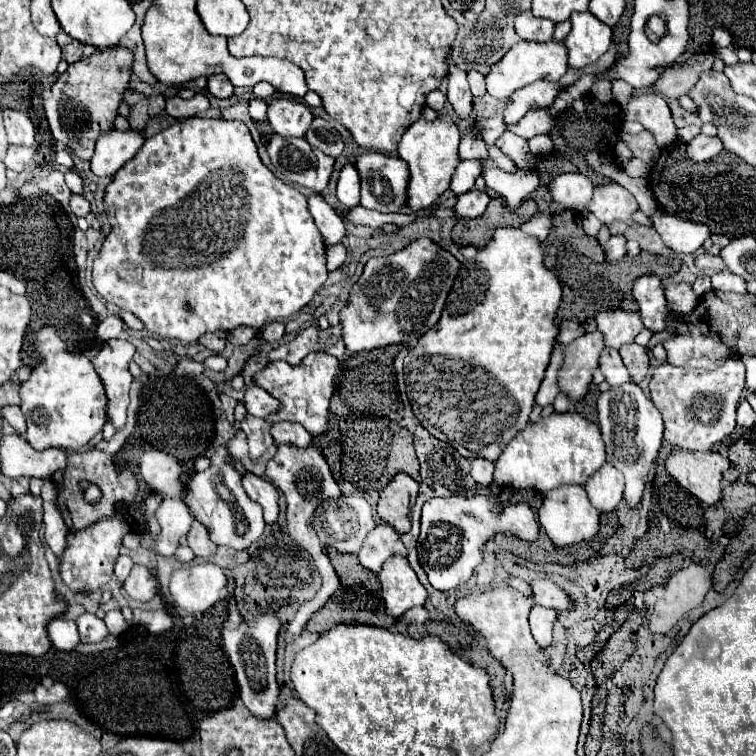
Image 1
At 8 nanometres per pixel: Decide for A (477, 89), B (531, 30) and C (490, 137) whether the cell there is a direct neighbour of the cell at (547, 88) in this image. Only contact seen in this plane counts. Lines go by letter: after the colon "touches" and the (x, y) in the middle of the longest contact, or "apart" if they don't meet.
A: apart
B: apart
C: touches (504, 120)

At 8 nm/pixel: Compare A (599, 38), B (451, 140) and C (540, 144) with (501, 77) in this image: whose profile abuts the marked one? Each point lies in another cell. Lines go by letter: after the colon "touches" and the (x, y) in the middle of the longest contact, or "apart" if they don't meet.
A: touches (566, 53)
B: apart
C: apart

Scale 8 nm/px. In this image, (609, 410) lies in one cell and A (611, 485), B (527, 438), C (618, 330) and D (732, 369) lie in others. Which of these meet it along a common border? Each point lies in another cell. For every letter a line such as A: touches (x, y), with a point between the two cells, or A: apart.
A: touches (621, 473)
B: touches (602, 440)
C: apart
D: touches (661, 417)

